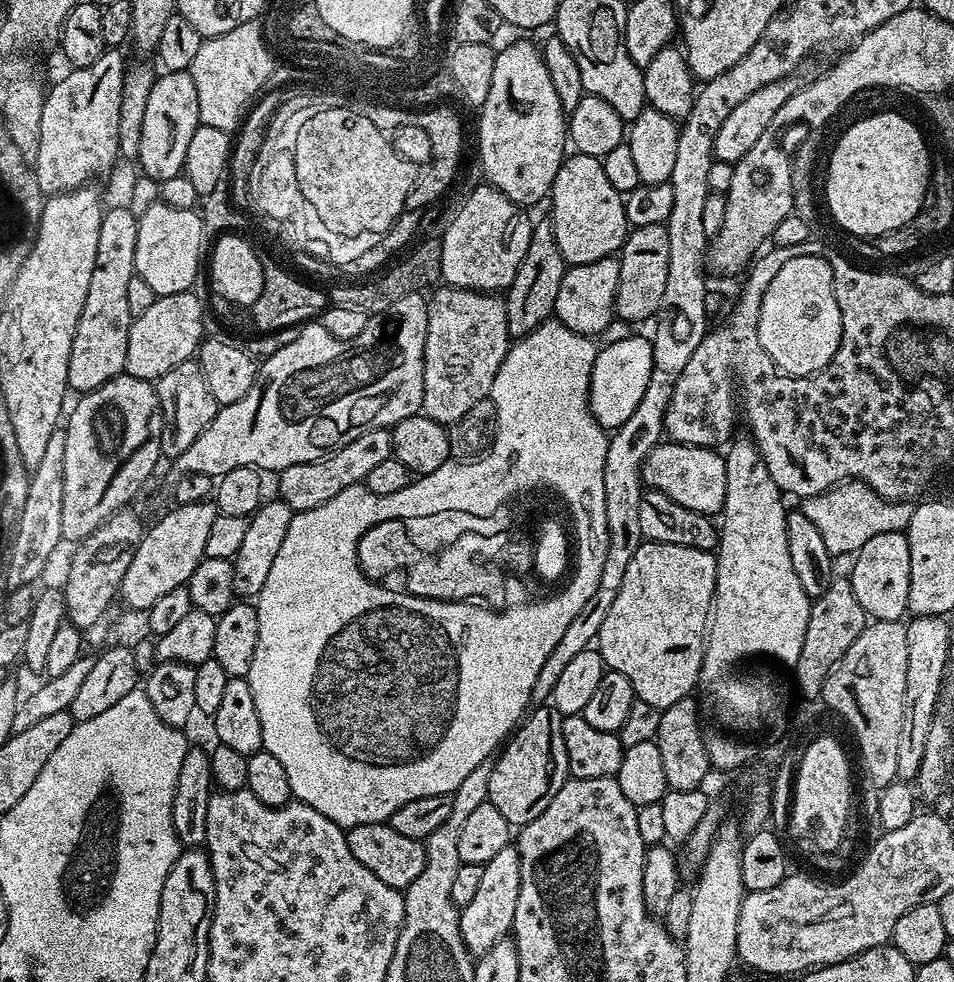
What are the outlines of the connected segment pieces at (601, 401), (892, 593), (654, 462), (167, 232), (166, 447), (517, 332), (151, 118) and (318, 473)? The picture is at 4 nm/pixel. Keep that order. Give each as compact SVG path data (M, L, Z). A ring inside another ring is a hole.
M633 334L630 338L622 338L622 342L605 344L597 351L590 374L588 409L601 428L618 429L622 422L626 422L626 418L630 418L630 414L634 414L638 401L646 391L653 362L652 342L647 335Z
M904 532L874 534L866 546L854 553L852 589L854 598L862 602L862 610L872 620L903 621L910 598L910 542Z
M661 442L644 459L640 478L645 489L666 494L678 506L701 512L703 516L723 513L726 502L726 462L716 448L699 448L696 444Z
M163 202L151 204L146 211L136 221L136 229L138 230L138 238L134 246L134 272L142 278L146 285L150 286L155 297L169 296L170 294L178 294L179 292L187 292L193 287L192 283L196 280L196 275L202 272L202 260L200 264L200 247L205 247L205 240L202 238L202 220L201 213L196 208L190 210L174 210L174 206L166 206Z
M195 359L182 362L182 366L174 366L162 374L160 380L155 381L156 397L160 403L160 419L158 421L158 439L160 441L160 454L164 458L181 456L210 426L216 416L218 405L214 394L210 394L210 386L206 386L206 378L202 378L202 370Z
M537 219L532 226L530 246L526 246L526 255L518 266L518 274L514 274L514 282L504 296L509 337L519 338L530 334L538 326L553 319L565 267L562 250L558 250L558 238L554 238L551 219Z
M191 71L157 75L152 81L150 98L146 98L146 118L142 118L138 164L144 167L143 175L157 182L181 175L190 138L194 138L194 130L200 125L198 90L194 90Z
M386 428L366 430L366 434L358 434L358 438L354 438L349 444L341 444L320 460L302 462L281 470L278 473L279 499L284 500L286 506L292 508L293 513L317 508L322 506L322 502L330 502L334 494L342 494L342 490L355 484L363 484L370 470L375 470L380 463L391 459L393 459L391 431Z

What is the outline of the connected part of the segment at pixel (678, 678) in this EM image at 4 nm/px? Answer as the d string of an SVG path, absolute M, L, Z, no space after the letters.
M642 542L638 550L634 550L634 558L630 558L630 566L626 566L626 574L622 574L622 586L614 598L614 603L610 605L610 610L606 610L606 619L602 622L602 630L598 630L595 647L598 649L601 658L604 660L605 669L612 669L624 674L630 680L633 687L635 699L642 705L649 704L655 710L663 710L674 706L682 698L692 696L695 693L696 683L702 680L700 671L704 661L704 641L708 625L710 623L710 613L712 611L712 599L716 593L716 558L712 552L706 550L694 550L690 546L674 546L673 544L653 544Z

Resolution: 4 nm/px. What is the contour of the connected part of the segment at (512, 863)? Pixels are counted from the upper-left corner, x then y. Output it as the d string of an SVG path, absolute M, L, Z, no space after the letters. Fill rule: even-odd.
M508 843L484 864L482 879L478 885L478 894L470 906L460 909L460 929L462 942L473 957L479 958L490 950L498 941L511 933L514 922L514 909L518 906L518 890L522 890L522 858L515 843Z

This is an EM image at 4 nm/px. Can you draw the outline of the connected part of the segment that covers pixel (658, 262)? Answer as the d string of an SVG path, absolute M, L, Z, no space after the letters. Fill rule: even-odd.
M642 224L628 233L618 253L620 281L616 291L615 315L621 320L651 321L662 306L662 293L666 290L666 270L670 270L670 234L662 224Z

